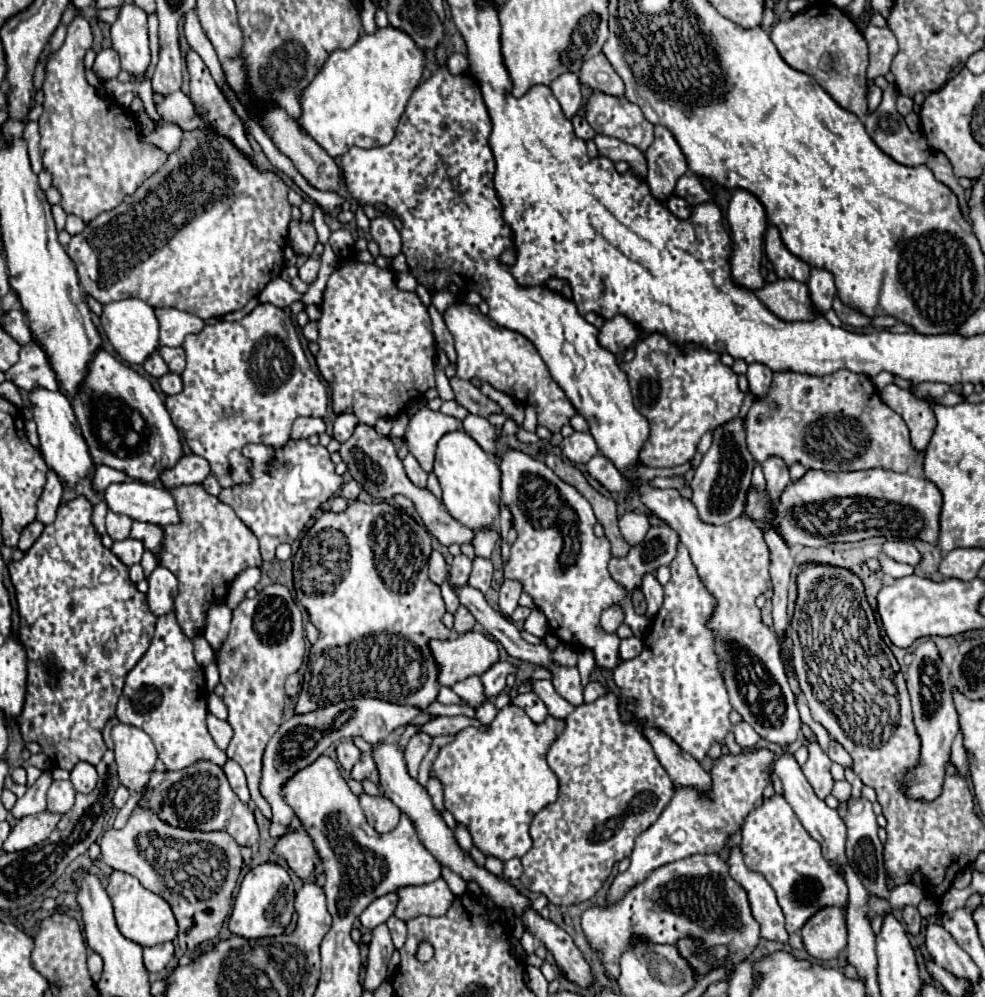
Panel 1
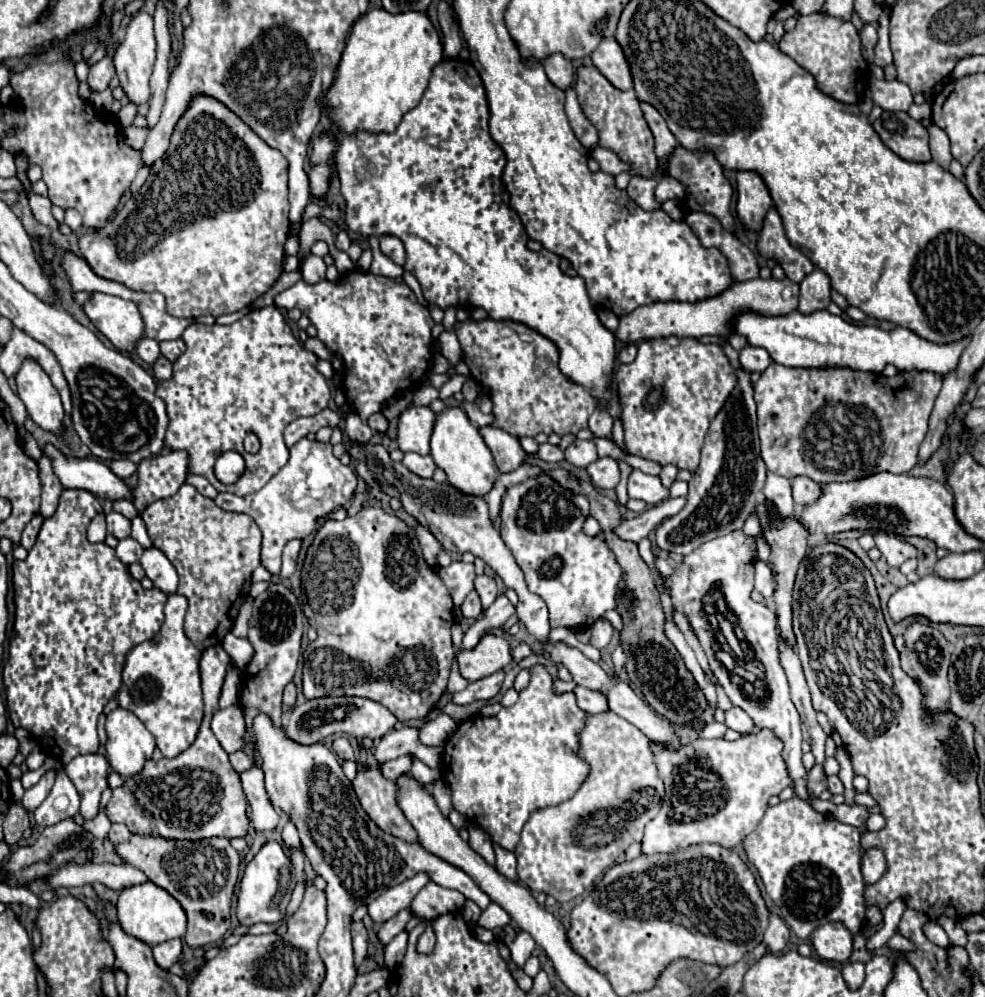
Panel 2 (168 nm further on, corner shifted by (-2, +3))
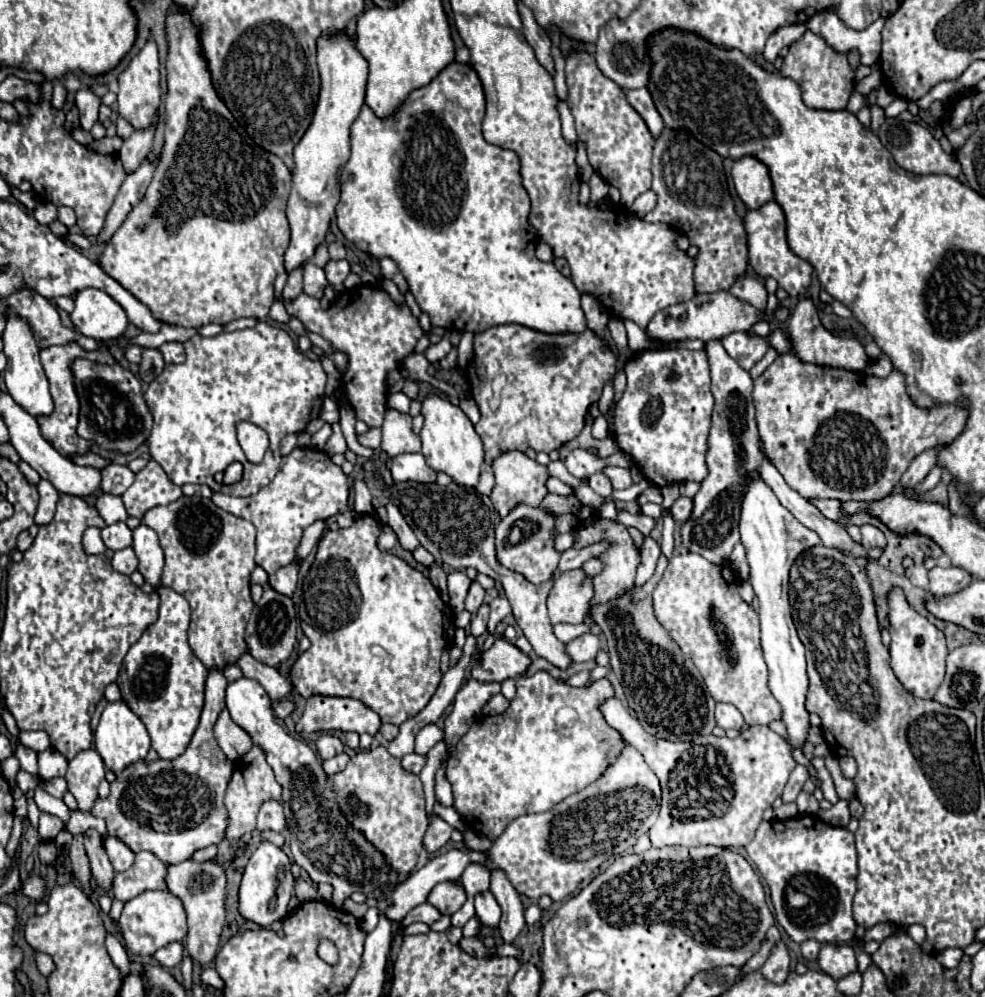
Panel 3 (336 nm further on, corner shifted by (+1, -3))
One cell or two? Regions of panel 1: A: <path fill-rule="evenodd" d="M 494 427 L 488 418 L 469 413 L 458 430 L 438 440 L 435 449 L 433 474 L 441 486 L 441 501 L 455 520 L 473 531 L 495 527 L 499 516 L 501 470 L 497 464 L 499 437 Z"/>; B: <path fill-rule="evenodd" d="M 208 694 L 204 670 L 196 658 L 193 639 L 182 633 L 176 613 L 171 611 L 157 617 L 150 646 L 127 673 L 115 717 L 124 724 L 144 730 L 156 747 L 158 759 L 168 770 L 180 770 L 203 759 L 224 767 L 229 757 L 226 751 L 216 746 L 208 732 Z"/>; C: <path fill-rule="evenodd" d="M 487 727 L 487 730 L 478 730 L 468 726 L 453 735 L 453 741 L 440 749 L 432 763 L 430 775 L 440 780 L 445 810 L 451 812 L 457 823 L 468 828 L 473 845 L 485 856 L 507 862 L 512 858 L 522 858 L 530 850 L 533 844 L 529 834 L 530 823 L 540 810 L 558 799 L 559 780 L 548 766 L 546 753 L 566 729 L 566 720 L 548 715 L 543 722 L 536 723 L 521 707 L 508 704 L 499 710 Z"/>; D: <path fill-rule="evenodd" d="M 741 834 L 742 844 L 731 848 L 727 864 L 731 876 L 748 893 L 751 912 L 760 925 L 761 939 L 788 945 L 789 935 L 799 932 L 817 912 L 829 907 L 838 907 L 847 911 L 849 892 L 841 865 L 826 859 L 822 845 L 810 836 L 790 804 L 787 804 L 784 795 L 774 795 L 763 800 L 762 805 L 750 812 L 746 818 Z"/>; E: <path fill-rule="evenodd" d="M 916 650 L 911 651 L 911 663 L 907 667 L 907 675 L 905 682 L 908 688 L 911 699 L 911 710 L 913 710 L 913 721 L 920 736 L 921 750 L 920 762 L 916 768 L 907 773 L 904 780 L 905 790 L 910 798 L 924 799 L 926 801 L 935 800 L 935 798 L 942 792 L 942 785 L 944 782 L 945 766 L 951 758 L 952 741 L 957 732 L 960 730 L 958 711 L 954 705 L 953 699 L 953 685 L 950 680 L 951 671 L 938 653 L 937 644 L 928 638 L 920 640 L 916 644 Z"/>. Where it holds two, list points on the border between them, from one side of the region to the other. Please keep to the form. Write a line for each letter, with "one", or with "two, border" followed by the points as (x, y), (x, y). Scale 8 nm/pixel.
A: two, border (461, 426), (485, 451), (496, 457)
B: one
C: one
D: two, border (739, 846), (745, 865), (759, 873), (773, 890), (789, 934)
E: one

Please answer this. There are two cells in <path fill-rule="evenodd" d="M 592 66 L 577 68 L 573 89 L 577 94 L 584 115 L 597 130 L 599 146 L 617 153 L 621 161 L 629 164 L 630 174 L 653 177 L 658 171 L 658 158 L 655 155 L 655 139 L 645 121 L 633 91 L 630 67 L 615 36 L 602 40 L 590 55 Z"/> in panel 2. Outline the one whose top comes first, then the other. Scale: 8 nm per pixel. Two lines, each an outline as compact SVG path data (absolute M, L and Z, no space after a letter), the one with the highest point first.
M615 36L603 39L592 51L590 59L591 65L599 69L616 89L626 91L634 87L630 67Z
M580 66L576 71L573 89L577 94L582 112L597 130L599 146L617 153L621 161L629 164L630 174L653 177L659 166L655 155L655 139L645 121L641 101L638 101L633 88L620 91L612 86L596 67Z

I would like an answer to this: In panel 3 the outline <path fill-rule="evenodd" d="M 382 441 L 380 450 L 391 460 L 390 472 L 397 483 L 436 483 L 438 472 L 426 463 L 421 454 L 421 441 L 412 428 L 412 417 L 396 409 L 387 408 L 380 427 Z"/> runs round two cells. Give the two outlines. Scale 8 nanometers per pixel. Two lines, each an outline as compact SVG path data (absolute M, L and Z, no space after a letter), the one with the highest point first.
M387 408L380 430L382 441L379 449L387 453L389 458L403 453L420 452L422 449L419 435L413 431L412 417L409 414Z
M421 452L403 453L390 458L392 478L397 483L416 482L423 484L436 483L438 472L426 463Z

